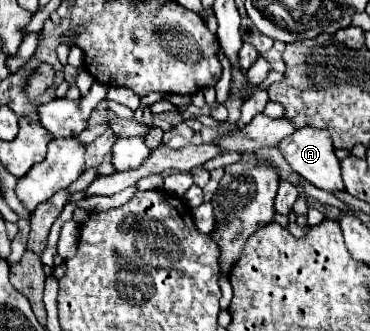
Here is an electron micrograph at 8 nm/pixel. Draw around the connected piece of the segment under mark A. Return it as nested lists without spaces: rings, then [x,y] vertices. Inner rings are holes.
[[[302,127],[296,129],[290,137],[286,137],[284,141],[278,143],[278,151],[284,155],[284,159],[288,161],[288,165],[306,181],[310,181],[314,187],[324,189],[324,191],[336,191],[336,189],[344,189],[342,185],[342,175],[340,175],[340,161],[334,155],[334,147],[330,141],[328,131],[320,131],[314,127]]]

